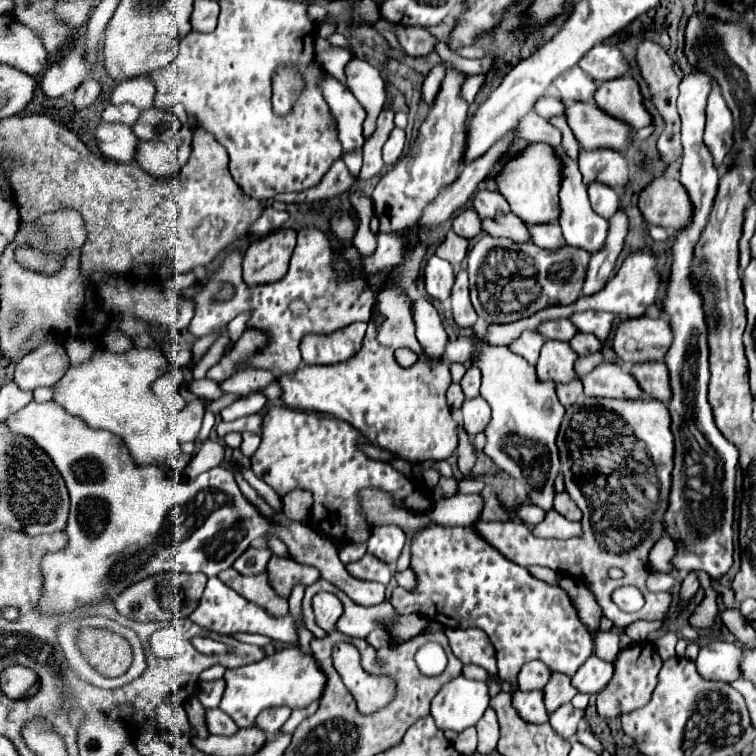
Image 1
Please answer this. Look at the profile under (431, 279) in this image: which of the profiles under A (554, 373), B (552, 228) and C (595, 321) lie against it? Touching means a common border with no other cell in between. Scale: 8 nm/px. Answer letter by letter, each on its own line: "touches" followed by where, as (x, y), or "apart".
A: apart
B: apart
C: apart

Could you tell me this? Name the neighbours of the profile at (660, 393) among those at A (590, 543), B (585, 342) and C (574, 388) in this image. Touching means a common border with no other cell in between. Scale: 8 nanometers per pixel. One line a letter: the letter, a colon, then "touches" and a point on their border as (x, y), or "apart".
A: touches (655, 398)
B: apart
C: apart

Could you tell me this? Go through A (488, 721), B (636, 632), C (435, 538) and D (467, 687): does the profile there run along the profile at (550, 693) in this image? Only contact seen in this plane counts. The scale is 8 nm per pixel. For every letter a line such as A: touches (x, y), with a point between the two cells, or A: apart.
A: apart
B: apart
C: touches (562, 673)
D: apart

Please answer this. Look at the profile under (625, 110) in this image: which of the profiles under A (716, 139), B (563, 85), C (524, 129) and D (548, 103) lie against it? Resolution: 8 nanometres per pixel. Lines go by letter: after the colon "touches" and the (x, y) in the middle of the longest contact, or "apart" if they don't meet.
A: apart
B: touches (594, 92)
C: apart
D: apart

